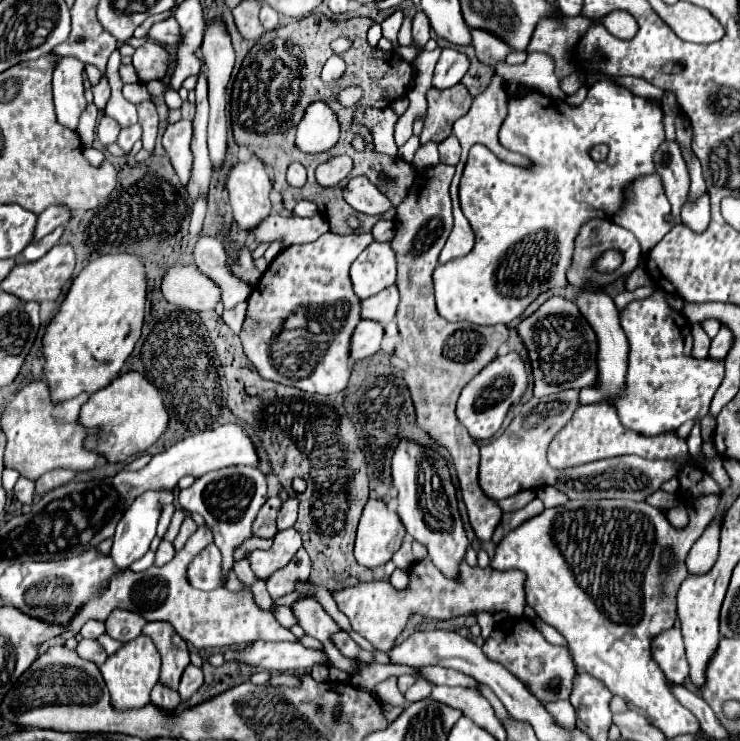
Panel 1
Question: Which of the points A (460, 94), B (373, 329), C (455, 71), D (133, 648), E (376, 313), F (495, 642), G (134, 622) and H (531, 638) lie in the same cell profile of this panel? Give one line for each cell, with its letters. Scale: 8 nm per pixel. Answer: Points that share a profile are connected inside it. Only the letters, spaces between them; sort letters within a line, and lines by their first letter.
A
B
C
D
E
F H
G

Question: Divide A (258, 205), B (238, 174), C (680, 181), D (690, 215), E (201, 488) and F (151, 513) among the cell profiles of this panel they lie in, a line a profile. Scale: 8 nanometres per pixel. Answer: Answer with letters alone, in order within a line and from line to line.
A B
C
D
E
F

